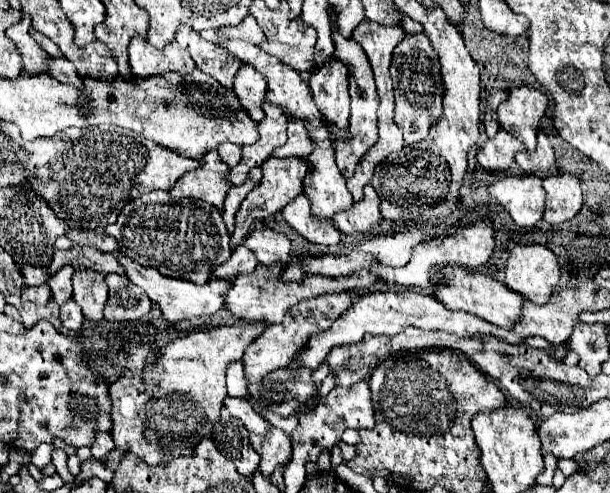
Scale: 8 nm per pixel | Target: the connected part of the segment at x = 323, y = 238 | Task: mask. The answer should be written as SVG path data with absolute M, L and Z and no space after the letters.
M303 193L289 201L281 213L283 219L309 243L315 243L319 247L333 247L341 241L341 233L335 229L333 221L317 221L311 217L309 199L303 197Z

